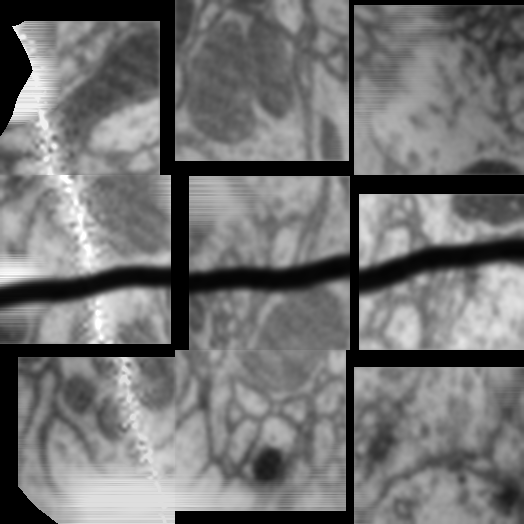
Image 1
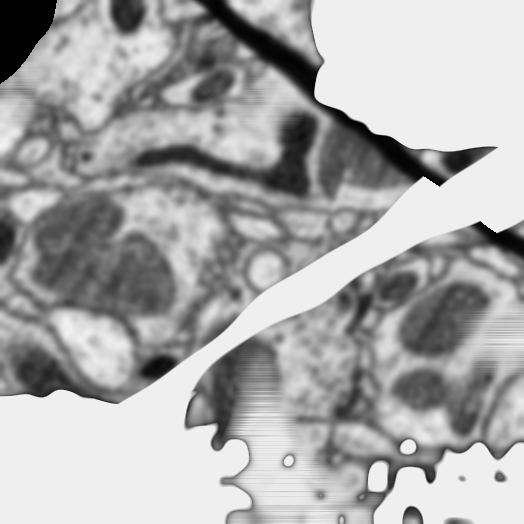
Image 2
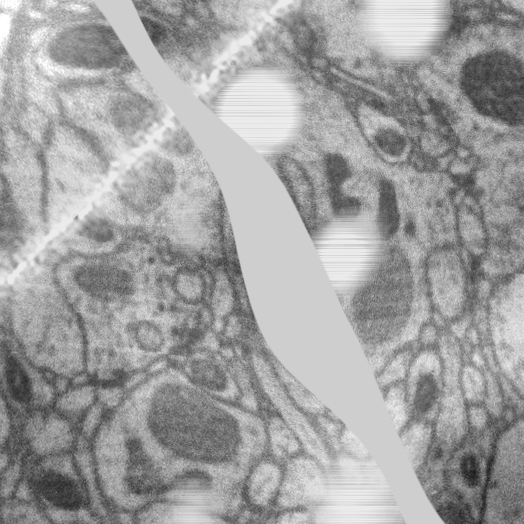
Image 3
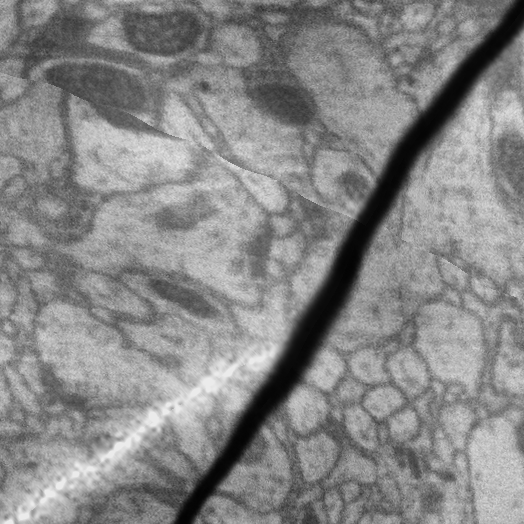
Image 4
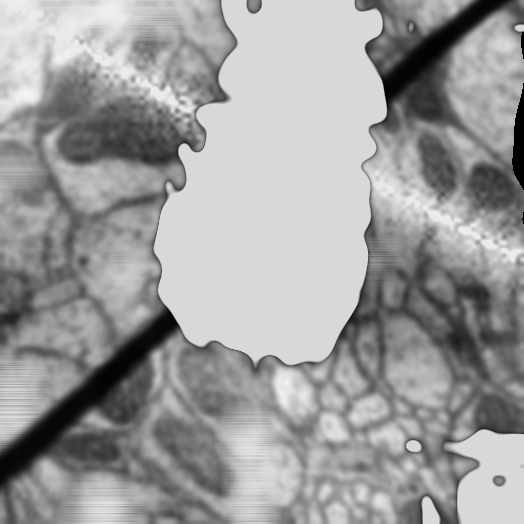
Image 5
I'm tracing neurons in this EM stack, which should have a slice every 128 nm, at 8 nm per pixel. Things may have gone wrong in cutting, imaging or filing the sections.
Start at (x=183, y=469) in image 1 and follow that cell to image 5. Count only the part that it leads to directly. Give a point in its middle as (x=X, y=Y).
(x=280, y=475)

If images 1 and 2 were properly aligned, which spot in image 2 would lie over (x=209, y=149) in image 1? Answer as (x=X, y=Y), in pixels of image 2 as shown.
(x=182, y=295)

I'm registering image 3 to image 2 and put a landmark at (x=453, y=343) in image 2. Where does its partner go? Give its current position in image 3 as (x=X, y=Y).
(x=176, y=441)

